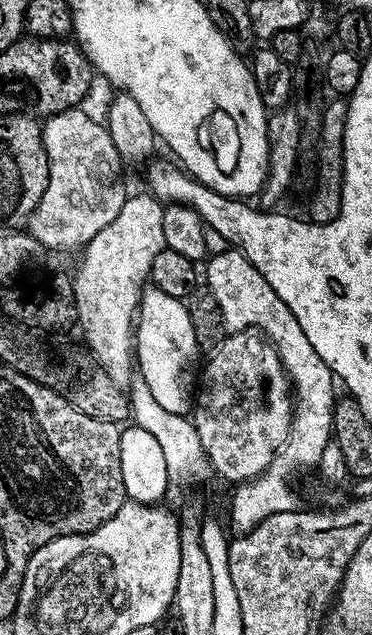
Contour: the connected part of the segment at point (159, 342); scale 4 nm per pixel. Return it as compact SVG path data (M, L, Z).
M156 287L143 288L139 306L139 320L135 325L135 365L139 370L139 376L146 381L151 389L151 395L155 395L156 402L165 411L185 415L192 410L195 400L195 386L199 381L197 357L199 358L199 350L186 302L180 297L167 295L162 289Z

